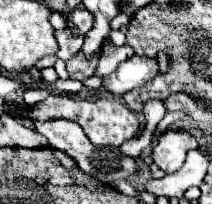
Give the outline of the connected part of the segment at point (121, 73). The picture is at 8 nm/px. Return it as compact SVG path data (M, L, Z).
M133 56L119 64L119 68L103 78L103 88L113 96L123 96L125 92L143 86L157 74L157 60Z

